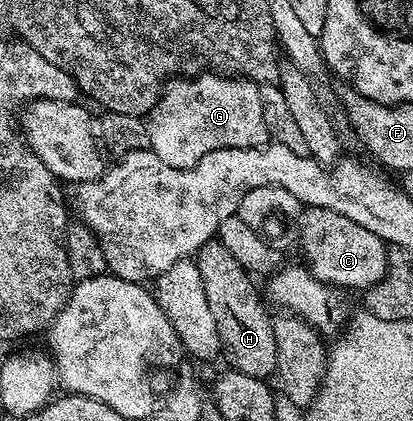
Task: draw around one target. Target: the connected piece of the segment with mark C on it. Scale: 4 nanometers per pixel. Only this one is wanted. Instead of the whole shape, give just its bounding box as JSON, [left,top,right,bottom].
[296,206,387,292]

